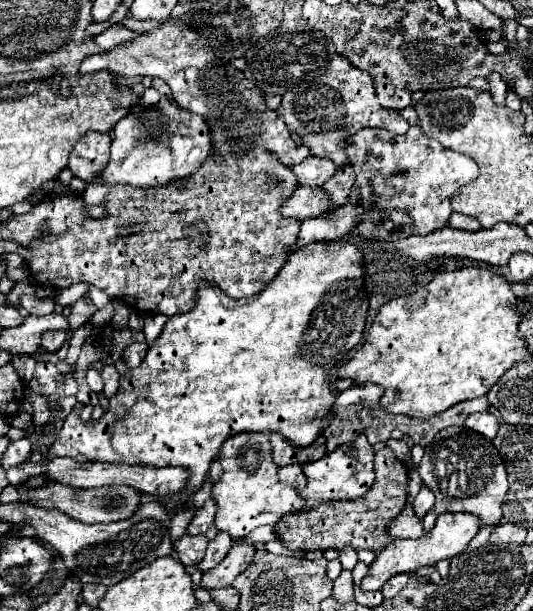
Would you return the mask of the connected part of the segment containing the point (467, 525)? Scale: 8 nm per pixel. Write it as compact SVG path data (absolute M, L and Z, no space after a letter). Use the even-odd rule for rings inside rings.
M441 514L433 526L431 532L423 534L417 540L397 540L391 542L385 550L379 552L379 556L373 560L369 566L369 574L361 580L361 590L381 590L383 584L401 572L415 572L423 566L435 566L439 560L453 558L461 554L461 550L469 544L469 540L477 534L479 530L479 518L473 518L471 514Z

